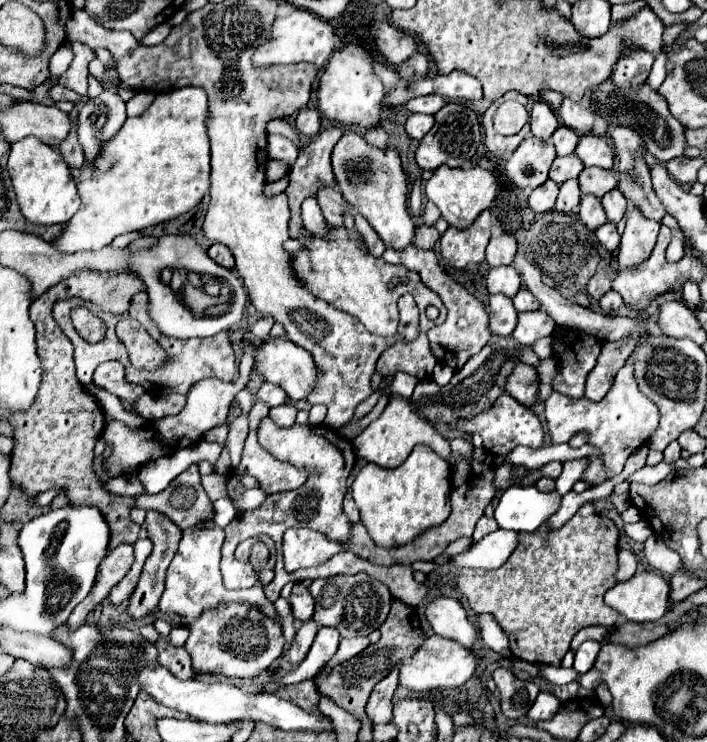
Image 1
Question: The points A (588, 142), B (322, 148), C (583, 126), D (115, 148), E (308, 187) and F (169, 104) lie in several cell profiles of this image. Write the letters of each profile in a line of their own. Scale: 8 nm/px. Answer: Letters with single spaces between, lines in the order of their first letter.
A
B E
C
D F

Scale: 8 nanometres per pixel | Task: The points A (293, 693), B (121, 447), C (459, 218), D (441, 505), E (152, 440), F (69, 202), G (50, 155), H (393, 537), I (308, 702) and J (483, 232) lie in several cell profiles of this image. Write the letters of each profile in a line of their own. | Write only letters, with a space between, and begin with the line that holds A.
A I
B E
C
D H
F G
J

